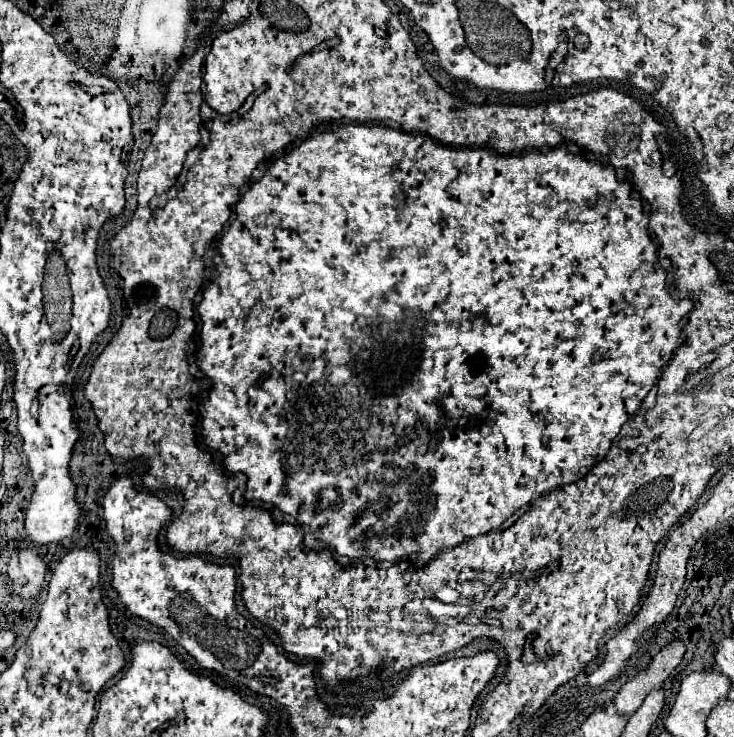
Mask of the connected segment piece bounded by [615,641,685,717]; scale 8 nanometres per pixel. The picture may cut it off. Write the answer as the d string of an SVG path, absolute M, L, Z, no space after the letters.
M673 641L665 645L653 657L651 665L639 675L635 675L631 681L627 681L621 687L621 691L615 695L617 713L623 717L631 717L651 691L663 689L665 679L679 667L683 655L685 655L685 645L681 641Z

